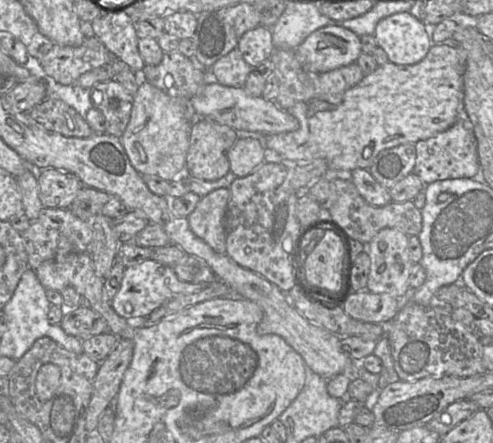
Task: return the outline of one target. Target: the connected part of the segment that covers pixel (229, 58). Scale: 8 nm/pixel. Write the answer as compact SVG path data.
M237 47L218 59L210 67L215 81L229 87L244 87L248 74L252 69Z

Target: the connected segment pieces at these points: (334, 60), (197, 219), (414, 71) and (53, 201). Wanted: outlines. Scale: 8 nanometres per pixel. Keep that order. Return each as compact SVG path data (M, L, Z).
M326 26L314 31L295 49L302 68L315 73L356 63L361 53L360 37L339 26Z
M218 188L201 197L187 216L193 233L215 252L226 252L225 215L230 197L229 188Z
M436 43L416 64L398 65L388 61L341 94L321 95L297 102L286 110L298 120L297 130L259 137L266 149L274 150L292 162L323 158L329 170L369 169L382 150L433 137L450 128L463 115L466 62L467 51L462 47Z
M55 168L39 170L37 181L40 200L47 208L69 209L83 187L74 174Z

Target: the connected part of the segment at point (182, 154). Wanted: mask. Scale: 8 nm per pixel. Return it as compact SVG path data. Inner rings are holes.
M141 81L120 141L131 165L140 175L157 175L170 181L186 169L191 126L179 101L147 81Z

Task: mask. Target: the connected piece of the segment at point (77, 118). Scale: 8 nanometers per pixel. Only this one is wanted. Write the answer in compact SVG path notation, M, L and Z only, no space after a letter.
M47 97L28 113L47 130L66 137L88 138L96 134L75 109L55 97Z

